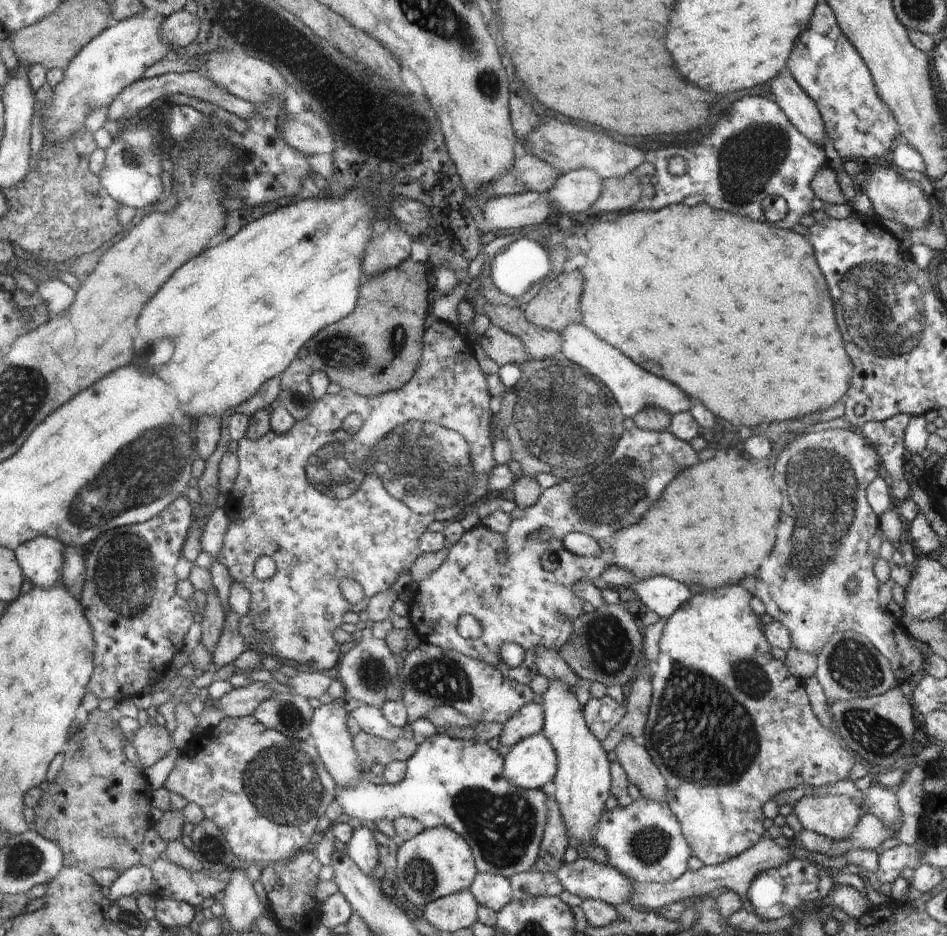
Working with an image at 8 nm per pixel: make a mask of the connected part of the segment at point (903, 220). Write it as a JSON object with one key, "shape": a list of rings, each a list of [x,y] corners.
{"shape":[[[878,168],[871,176],[866,186],[865,194],[868,195],[875,215],[881,220],[890,220],[899,223],[908,229],[921,230],[931,220],[929,190],[916,182],[906,181],[897,174],[896,168]]]}

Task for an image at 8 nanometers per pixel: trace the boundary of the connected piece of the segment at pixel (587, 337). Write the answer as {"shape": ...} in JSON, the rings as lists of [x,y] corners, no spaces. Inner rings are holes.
{"shape":[[[582,322],[568,324],[560,334],[563,356],[582,369],[586,369],[598,380],[603,381],[611,389],[616,400],[619,401],[624,416],[634,418],[638,412],[644,412],[644,408],[660,408],[674,418],[675,414],[690,410],[691,404],[688,396],[676,384],[668,382],[664,377],[647,372],[640,364],[636,364],[623,353],[620,353],[618,349],[613,348],[602,338],[596,336]]]}

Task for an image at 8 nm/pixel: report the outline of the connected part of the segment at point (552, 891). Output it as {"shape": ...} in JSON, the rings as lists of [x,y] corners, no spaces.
{"shape":[[[534,868],[509,878],[511,901],[526,901],[537,897],[558,897],[563,888],[554,873],[540,873]]]}

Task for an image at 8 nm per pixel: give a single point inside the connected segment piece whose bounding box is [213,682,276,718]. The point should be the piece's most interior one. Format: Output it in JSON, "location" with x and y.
{"location":[240,702]}

